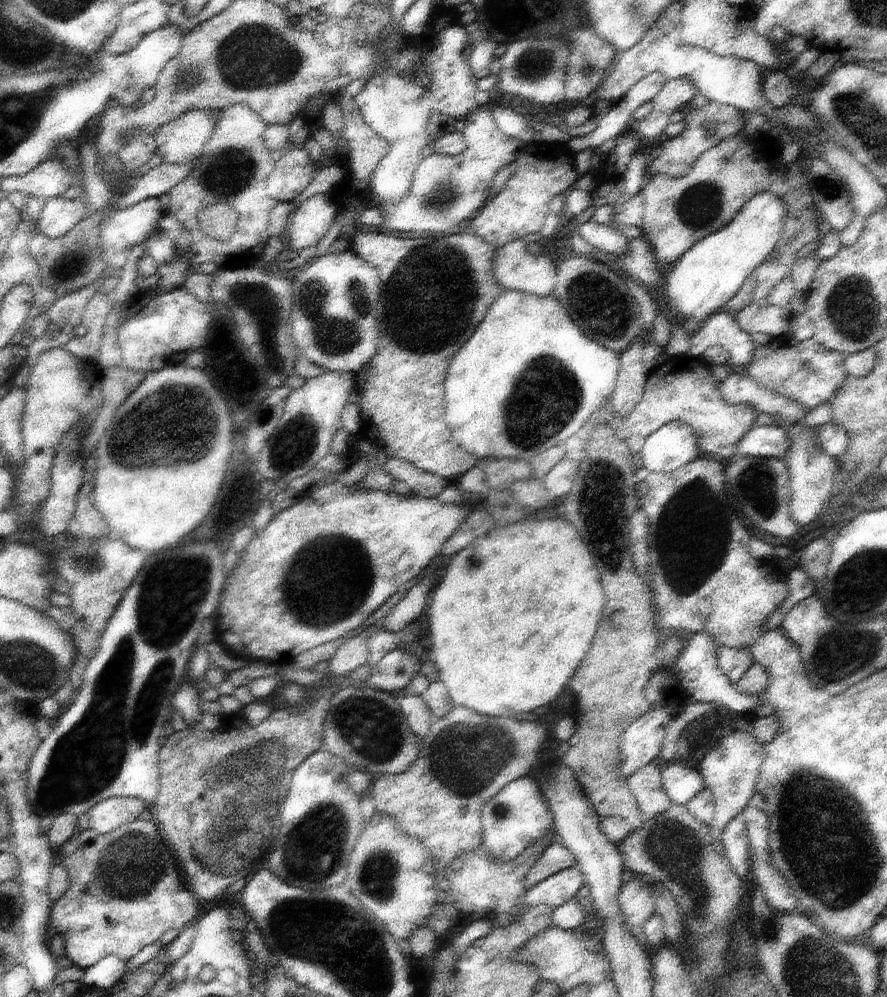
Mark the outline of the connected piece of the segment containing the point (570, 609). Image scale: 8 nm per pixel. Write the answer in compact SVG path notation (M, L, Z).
M537 514L525 516L521 522L515 522L505 528L493 528L489 534L479 536L475 542L471 542L467 548L457 552L451 560L447 560L447 572L437 584L437 590L431 598L429 606L429 636L433 638L433 648L429 654L429 660L435 662L439 670L439 680L445 684L449 690L451 700L455 706L465 706L471 710L477 710L483 716L493 716L493 718L515 718L517 714L527 714L533 712L545 704L551 704L559 694L563 694L563 688L573 680L575 672L579 670L581 662L589 654L589 648L593 644L595 632L599 628L603 608L607 602L607 596L603 592L603 580L591 560L591 554L585 548L587 544L583 542L581 534L569 524L567 520L559 518L541 518Z

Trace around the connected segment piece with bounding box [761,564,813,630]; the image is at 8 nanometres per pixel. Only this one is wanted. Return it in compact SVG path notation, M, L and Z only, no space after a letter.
M795 564L789 572L787 572L787 580L789 580L789 602L787 604L781 604L763 624L761 624L761 630L773 630L777 626L781 626L785 614L789 612L791 604L797 604L805 598L811 596L813 592L813 580L799 568L799 564Z

